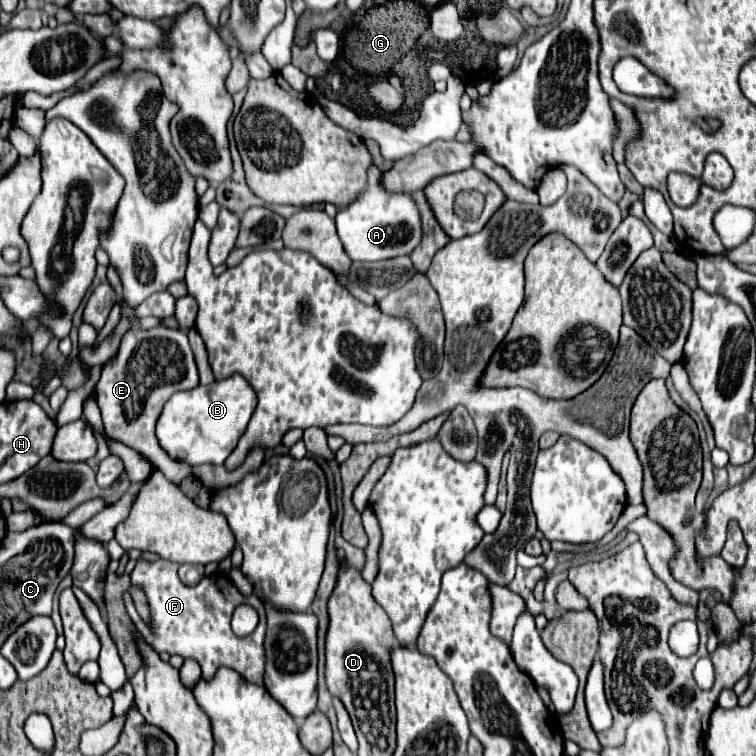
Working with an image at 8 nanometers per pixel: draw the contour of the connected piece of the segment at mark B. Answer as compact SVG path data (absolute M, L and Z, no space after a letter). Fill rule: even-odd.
M238 374L214 382L212 386L196 386L194 390L188 392L176 392L164 406L164 412L158 418L156 424L156 438L160 440L160 448L168 452L174 460L186 462L190 466L200 466L200 464L224 464L224 460L230 456L230 452L236 448L238 438L244 434L248 420L256 408L256 392L250 388L250 384L240 378Z

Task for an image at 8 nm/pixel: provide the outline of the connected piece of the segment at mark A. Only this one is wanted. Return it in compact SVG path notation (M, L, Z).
M376 166L368 168L368 184L364 192L346 208L336 214L336 228L342 240L344 252L350 260L378 262L394 256L408 256L422 240L420 214L410 194L392 194L380 186L382 170Z

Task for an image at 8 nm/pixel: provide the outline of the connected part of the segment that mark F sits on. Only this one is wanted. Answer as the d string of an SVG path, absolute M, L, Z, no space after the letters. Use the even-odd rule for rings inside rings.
M138 558L136 568L130 574L130 580L134 586L140 586L146 590L148 602L150 602L150 614L152 614L152 628L142 622L138 616L134 602L128 592L124 592L124 604L128 610L128 616L132 618L138 632L144 636L144 640L156 650L156 652L168 652L170 656L178 654L182 658L192 658L200 664L202 676L206 680L212 680L216 670L220 666L228 666L236 670L240 676L244 676L252 684L264 686L264 636L266 636L266 610L262 600L256 594L244 596L238 592L238 588L232 584L228 574L216 572L208 578L204 578L196 586L186 586L178 578L178 564L166 562L166 560L154 560L148 562L144 558ZM240 604L250 604L260 614L260 622L256 630L250 636L236 636L230 628L232 612Z

